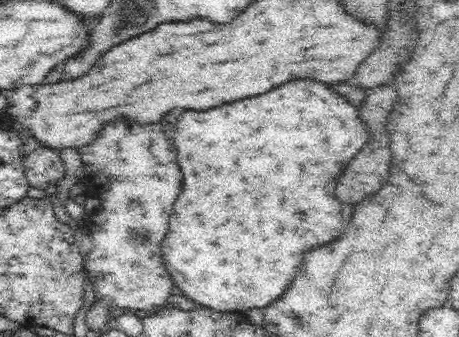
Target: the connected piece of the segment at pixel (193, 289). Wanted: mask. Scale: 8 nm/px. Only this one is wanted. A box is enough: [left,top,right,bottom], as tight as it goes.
[164,78,368,311]

